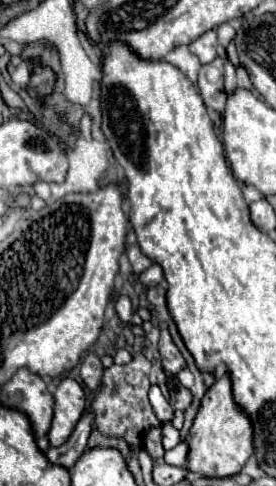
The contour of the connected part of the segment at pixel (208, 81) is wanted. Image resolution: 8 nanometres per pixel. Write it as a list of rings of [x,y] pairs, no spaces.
[[[217,57],[199,69],[199,89],[207,109],[223,113],[225,109],[225,89],[223,89],[223,59]]]

